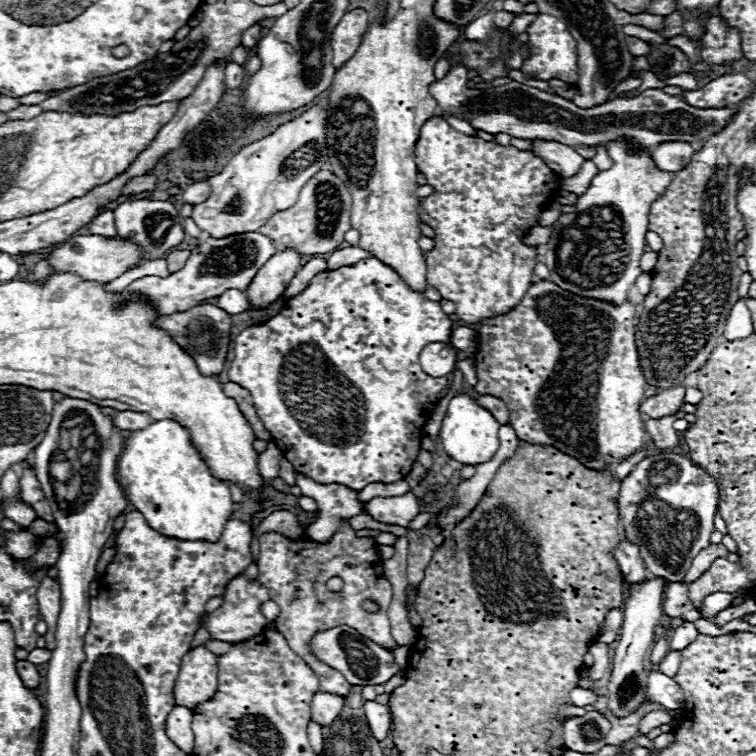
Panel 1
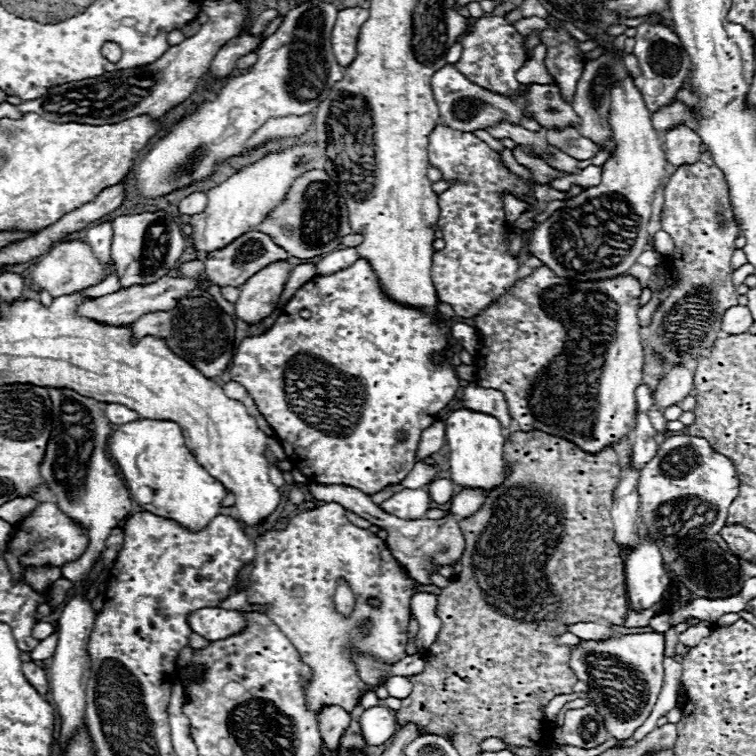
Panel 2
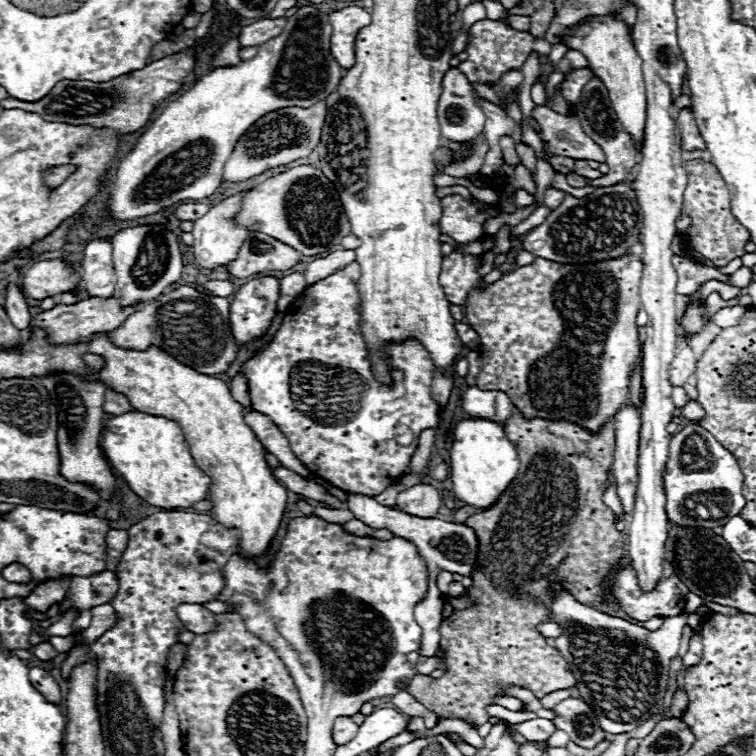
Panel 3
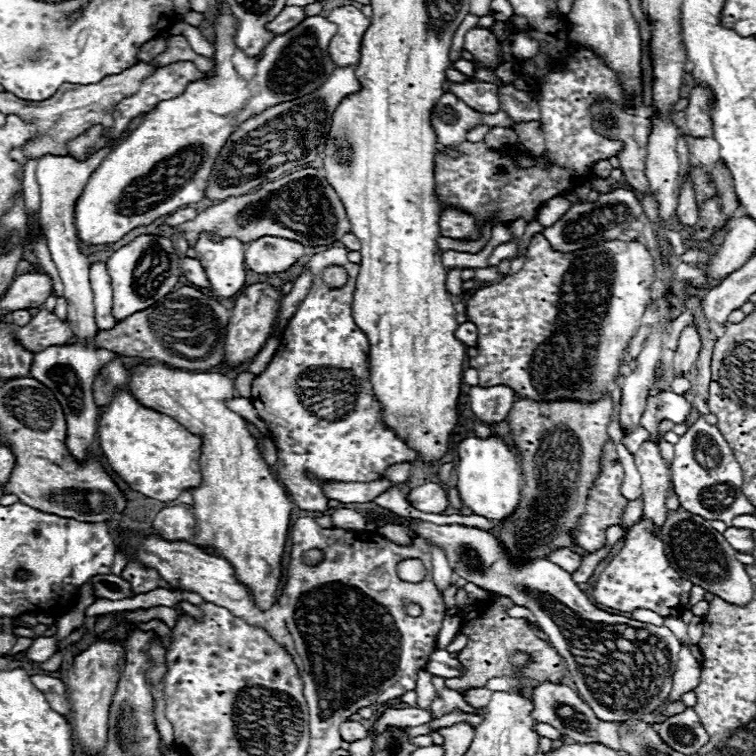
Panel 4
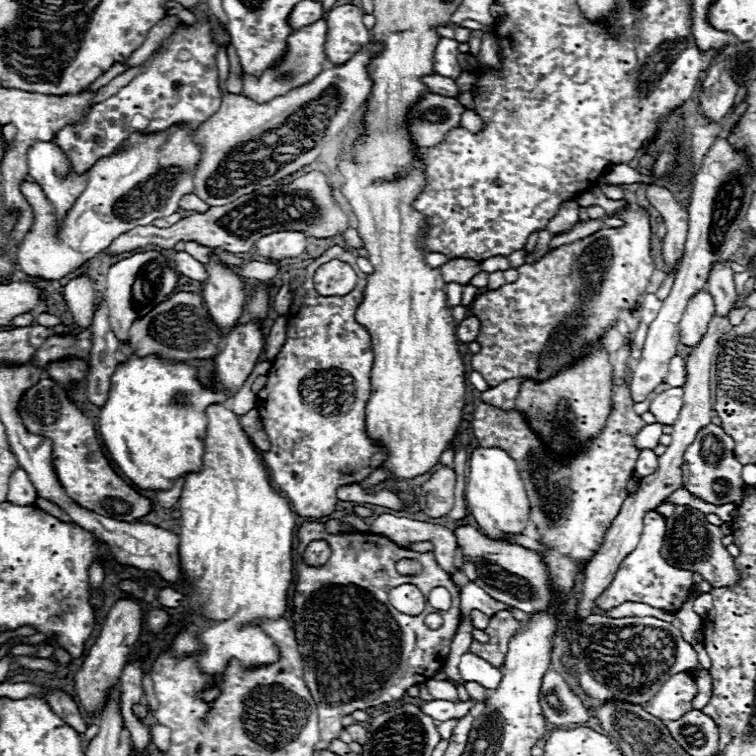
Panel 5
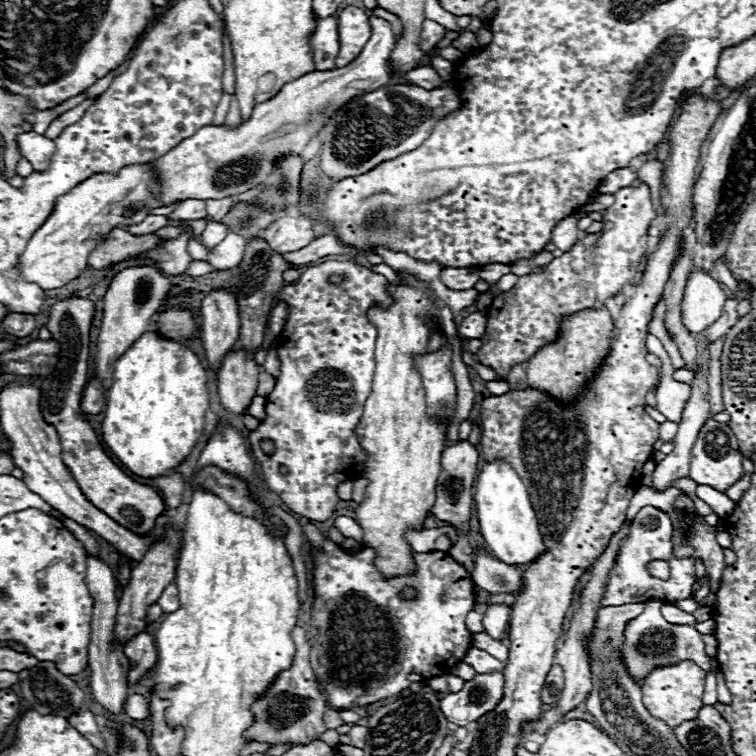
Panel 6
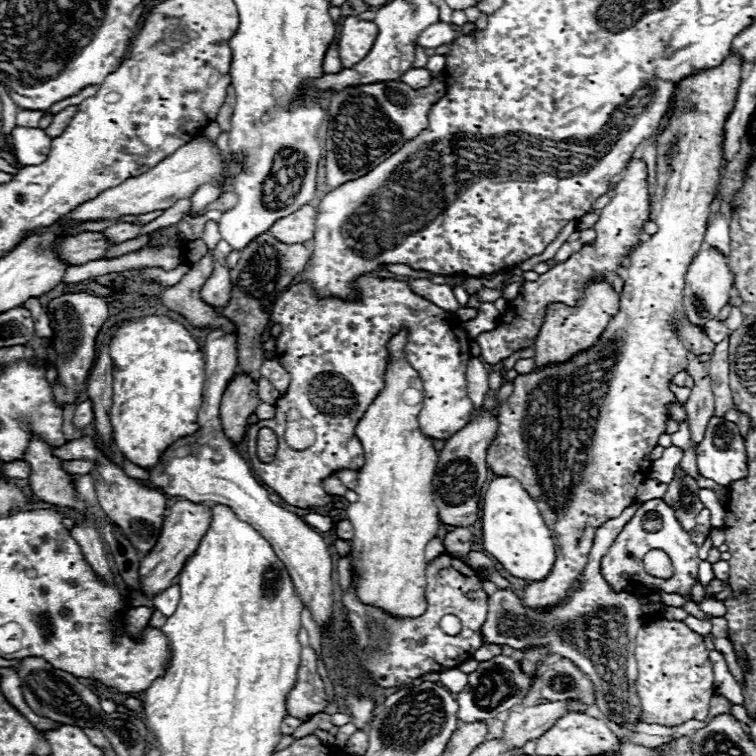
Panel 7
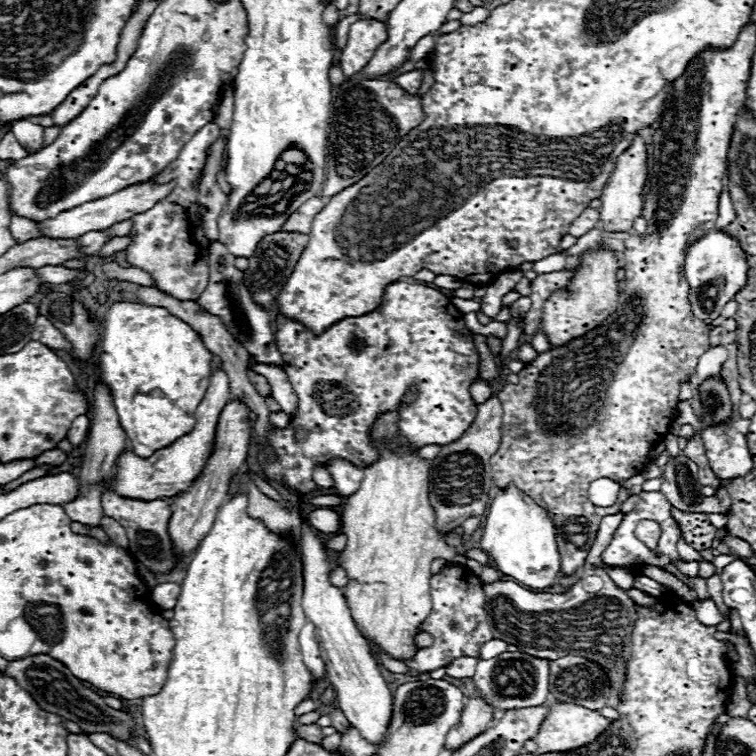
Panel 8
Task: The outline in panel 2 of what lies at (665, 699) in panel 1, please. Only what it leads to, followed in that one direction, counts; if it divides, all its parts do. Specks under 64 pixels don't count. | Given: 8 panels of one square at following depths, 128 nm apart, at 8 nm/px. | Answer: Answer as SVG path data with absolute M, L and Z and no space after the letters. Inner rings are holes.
M642 632L622 634L604 642L582 640L578 646L572 646L568 666L588 686L588 700L602 714L608 734L626 740L650 716L658 700L664 686L664 658L664 634Z

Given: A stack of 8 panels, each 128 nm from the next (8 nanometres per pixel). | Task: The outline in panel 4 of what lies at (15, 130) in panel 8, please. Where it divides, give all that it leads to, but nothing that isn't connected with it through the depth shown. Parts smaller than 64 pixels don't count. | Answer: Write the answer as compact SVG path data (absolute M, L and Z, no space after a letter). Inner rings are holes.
M114 146L102 148L98 154L90 156L86 162L78 162L72 156L54 156L44 154L38 160L36 166L36 180L40 186L40 222L44 226L44 236L48 240L48 248L52 254L52 260L60 272L60 280L64 284L64 300L68 304L68 322L72 324L72 330L78 338L86 340L92 338L98 332L98 326L94 322L94 292L90 284L90 264L88 258L78 248L76 228L74 228L74 206L78 196L82 194L90 174L98 168L102 158L114 150Z

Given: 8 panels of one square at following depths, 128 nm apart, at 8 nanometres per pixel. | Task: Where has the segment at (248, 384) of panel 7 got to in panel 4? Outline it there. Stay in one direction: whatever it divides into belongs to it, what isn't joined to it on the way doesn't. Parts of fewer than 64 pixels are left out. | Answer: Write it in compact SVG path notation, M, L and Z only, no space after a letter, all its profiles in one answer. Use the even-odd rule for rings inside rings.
M252 284L244 288L232 306L232 316L226 328L226 362L224 366L236 370L242 364L250 362L264 346L272 334L272 324L280 308L280 294L268 284Z

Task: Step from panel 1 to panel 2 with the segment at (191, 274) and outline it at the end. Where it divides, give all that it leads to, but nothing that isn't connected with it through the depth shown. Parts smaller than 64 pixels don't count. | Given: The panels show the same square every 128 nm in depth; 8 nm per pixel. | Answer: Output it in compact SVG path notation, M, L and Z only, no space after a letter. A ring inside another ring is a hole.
M252 230L252 232L246 232L240 238L236 238L224 250L216 250L216 252L208 254L204 264L206 264L206 274L214 284L218 284L218 286L242 286L258 270L270 266L272 262L286 260L286 258L288 258L288 252L282 250L278 244L274 244L268 234ZM160 278L158 282L152 282L148 286L130 286L130 288L120 288L118 292L112 294L104 294L100 298L92 298L86 300L84 304L78 306L78 314L86 316L90 320L96 322L104 322L110 326L128 326L132 324L136 318L140 318L146 312L156 312L156 310L172 310L176 306L176 302L184 296L190 294L192 288L198 288L200 284L192 278Z

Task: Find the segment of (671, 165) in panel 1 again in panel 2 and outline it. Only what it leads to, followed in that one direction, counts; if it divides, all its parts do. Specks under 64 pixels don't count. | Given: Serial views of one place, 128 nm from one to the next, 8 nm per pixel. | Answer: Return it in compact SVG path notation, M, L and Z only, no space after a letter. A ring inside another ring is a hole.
M676 126L666 134L666 160L674 166L682 166L686 162L696 162L698 154L702 154L700 136L688 126Z

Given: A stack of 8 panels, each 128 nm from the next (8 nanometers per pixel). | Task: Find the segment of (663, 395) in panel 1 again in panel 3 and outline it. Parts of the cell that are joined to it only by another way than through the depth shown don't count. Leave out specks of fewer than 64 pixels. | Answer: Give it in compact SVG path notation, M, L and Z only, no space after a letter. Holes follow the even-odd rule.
M684 344L676 352L676 356L670 364L670 382L674 386L684 386L692 378L692 374L696 372L696 362L698 362L698 358L694 356L692 348L688 344Z

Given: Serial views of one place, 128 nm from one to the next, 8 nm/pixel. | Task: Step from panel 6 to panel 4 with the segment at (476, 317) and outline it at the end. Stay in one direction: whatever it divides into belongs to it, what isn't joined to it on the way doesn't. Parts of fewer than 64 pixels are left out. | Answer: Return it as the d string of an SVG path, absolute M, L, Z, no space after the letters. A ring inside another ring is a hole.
M462 322L458 324L458 330L454 334L464 346L476 346L478 340L478 328L472 322Z

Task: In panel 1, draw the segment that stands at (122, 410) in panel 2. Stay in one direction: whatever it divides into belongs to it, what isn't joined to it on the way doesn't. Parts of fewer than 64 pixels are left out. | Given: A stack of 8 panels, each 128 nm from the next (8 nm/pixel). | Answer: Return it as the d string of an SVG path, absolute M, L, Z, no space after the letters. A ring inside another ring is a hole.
M126 410L126 412L116 412L116 416L112 418L112 422L120 430L140 430L140 428L146 428L154 420L148 414Z

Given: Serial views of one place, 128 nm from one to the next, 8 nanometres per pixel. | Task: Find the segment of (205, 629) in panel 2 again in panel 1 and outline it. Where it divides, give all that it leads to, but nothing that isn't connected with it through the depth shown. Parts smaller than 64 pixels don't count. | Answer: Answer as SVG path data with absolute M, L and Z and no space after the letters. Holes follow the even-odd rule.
M240 574L228 584L224 604L220 608L216 608L214 612L204 614L202 622L204 622L210 638L230 642L230 644L242 642L246 638L252 638L254 634L260 634L266 628L268 620L260 612L260 604L266 602L266 600L268 600L266 598L266 588L262 584L258 584L258 582L246 582L244 574Z

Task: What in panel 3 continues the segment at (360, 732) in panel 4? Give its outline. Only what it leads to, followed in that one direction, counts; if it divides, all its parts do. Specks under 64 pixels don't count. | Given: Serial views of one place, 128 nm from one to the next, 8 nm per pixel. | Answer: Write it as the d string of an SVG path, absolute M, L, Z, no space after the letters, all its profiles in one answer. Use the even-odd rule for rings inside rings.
M344 716L344 718L338 718L338 720L334 722L332 738L334 738L334 742L336 742L338 746L342 746L342 744L350 742L356 732L358 732L358 724L354 724L348 716Z

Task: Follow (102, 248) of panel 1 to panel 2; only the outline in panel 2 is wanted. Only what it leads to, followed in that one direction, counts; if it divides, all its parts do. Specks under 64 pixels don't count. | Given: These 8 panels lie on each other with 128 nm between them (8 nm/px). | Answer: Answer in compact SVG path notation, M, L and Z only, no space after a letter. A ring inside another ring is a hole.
M68 240L58 246L54 246L48 254L40 258L40 262L32 268L30 280L38 290L46 290L50 296L62 296L62 294L72 294L78 290L84 290L88 286L98 284L106 276L106 270L98 260L94 258L90 246L80 240Z

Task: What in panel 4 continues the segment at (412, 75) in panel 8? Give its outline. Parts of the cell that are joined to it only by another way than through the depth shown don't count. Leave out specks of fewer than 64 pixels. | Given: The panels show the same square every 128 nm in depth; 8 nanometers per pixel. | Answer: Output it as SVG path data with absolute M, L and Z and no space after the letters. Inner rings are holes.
M450 80L444 82L444 92L452 92L456 98L466 102L470 108L486 114L498 112L498 90L490 82L464 82L454 84Z

